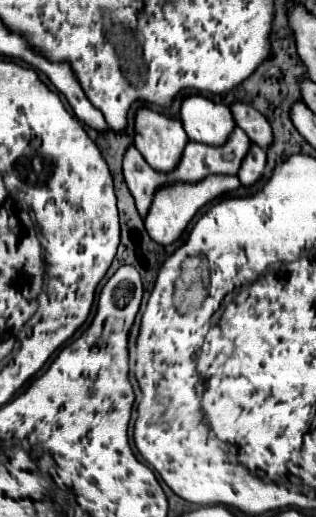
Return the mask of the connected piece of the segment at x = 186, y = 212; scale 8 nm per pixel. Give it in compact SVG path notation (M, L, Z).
M210 175L210 177L204 177L202 181L196 181L194 185L162 185L162 189L154 193L154 203L150 205L150 213L146 213L146 219L144 219L146 231L156 243L170 245L182 235L182 231L186 229L186 225L202 205L238 187L240 187L240 181L236 175Z

